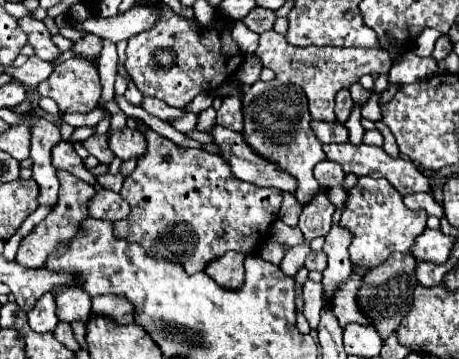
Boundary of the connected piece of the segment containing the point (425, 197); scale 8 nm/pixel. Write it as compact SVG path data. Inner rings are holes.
M417 192L417 194L407 194L403 196L403 202L407 208L411 206L417 206L417 208L423 208L427 214L431 216L437 216L437 218L443 218L443 208L433 200L431 194L425 194L425 192Z

